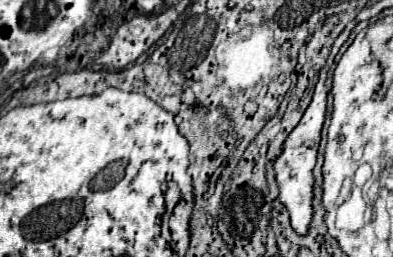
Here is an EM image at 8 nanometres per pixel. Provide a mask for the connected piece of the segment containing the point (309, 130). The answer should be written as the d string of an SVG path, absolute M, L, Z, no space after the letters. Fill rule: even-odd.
M327 89L315 91L309 107L305 109L301 121L297 127L287 135L283 143L281 155L273 161L275 167L275 181L279 185L279 199L291 213L291 225L299 235L305 235L309 231L309 223L313 217L311 211L311 197L313 197L313 167L317 161L317 147L321 141L321 127L325 121L325 105L327 105Z

